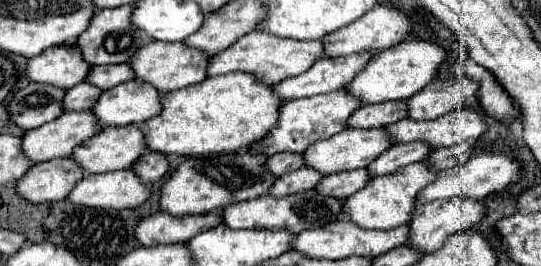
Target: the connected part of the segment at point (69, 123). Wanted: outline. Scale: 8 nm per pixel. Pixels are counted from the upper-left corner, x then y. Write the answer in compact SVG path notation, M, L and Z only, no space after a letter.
M92 110L64 112L60 120L52 120L42 128L28 130L24 134L22 148L30 156L30 160L38 164L52 158L70 156L78 144L96 136L100 130L102 126Z

